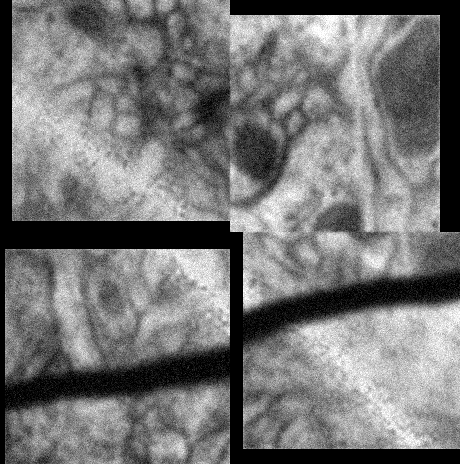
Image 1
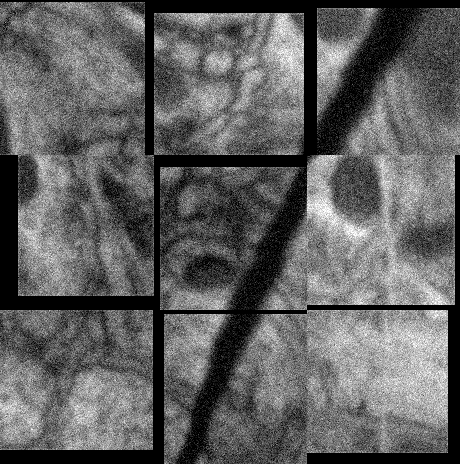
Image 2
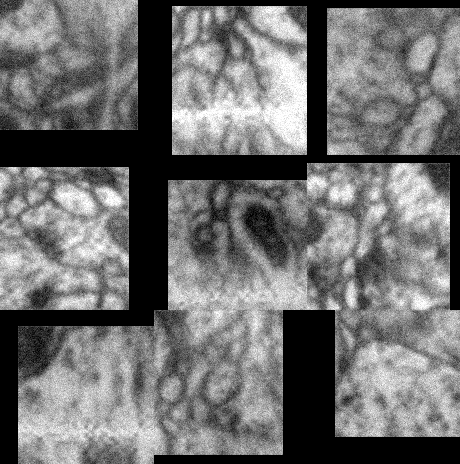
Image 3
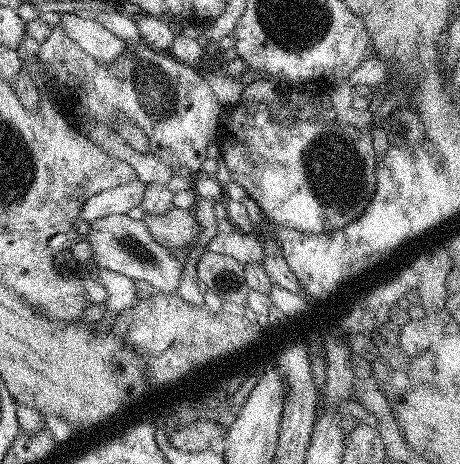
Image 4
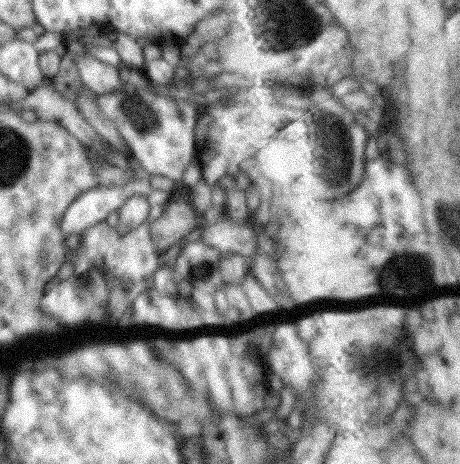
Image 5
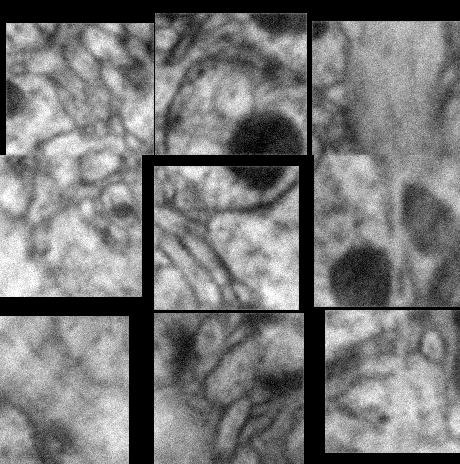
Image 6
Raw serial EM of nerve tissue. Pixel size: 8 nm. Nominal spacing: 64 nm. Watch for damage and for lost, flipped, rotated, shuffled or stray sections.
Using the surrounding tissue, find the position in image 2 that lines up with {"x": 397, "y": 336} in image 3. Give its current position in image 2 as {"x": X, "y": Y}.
{"x": 97, "y": 359}

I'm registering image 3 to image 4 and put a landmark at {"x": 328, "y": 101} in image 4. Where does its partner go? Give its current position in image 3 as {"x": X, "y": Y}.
{"x": 6, "y": 72}

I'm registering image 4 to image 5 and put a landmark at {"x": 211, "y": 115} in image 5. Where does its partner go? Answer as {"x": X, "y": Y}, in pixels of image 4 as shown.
{"x": 232, "y": 102}

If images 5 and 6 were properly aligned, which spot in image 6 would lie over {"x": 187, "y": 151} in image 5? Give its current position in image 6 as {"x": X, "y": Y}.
{"x": 162, "y": 113}

